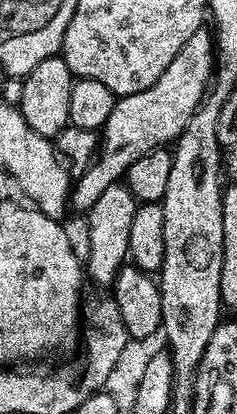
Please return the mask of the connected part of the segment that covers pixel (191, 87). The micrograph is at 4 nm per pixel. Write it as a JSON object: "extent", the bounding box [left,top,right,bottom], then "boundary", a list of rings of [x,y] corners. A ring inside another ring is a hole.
{"extent":[68,30,215,214],"boundary":[[[200,30],[192,34],[184,46],[180,46],[180,54],[172,58],[168,70],[164,70],[164,74],[160,74],[160,78],[156,78],[148,90],[115,99],[112,114],[108,114],[108,122],[100,130],[100,147],[96,159],[71,187],[68,204],[73,211],[75,208],[79,214],[89,212],[92,202],[96,202],[96,198],[100,198],[108,186],[119,183],[136,158],[144,158],[144,154],[154,148],[173,145],[184,126],[188,126],[188,118],[192,118],[206,95],[214,71],[215,55],[213,35],[209,31]]]}

